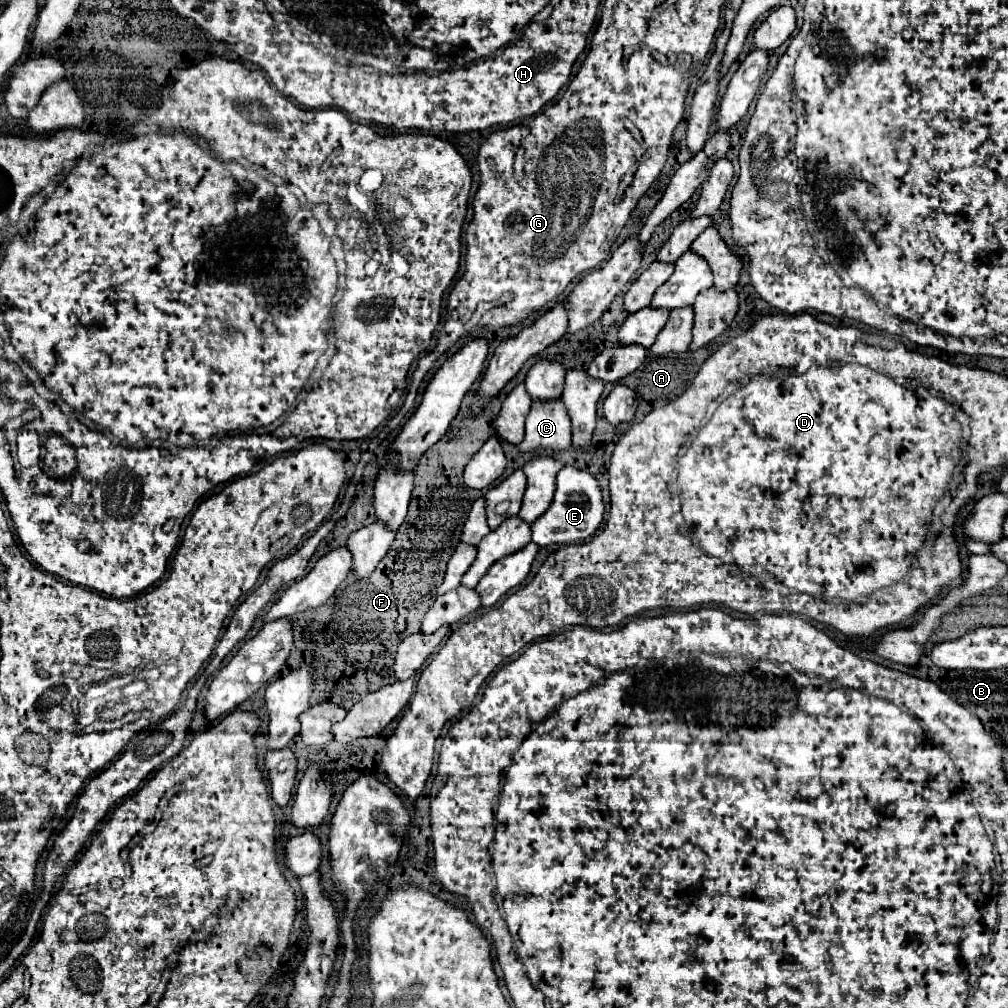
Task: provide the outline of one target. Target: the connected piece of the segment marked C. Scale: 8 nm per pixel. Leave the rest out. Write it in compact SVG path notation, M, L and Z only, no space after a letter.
M564 401L556 403L532 403L526 417L526 437L518 445L520 451L554 449L562 451L570 447L570 423Z

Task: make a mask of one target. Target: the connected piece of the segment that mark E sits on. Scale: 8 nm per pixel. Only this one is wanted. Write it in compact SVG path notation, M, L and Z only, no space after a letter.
M566 465L556 475L556 495L552 499L552 507L536 523L532 523L532 541L540 547L548 547L554 543L578 543L588 539L602 523L604 517L604 503L598 481L578 467Z

